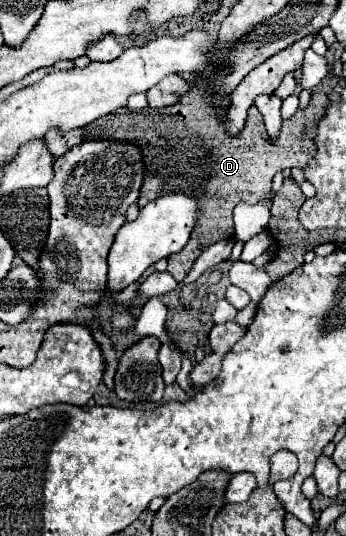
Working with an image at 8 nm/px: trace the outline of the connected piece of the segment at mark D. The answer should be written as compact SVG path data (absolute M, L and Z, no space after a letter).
M195 89L183 97L181 103L175 107L165 107L163 111L149 107L143 109L143 113L123 109L101 117L83 127L83 141L125 141L141 149L145 179L139 191L139 207L145 207L151 199L157 199L165 191L207 191L207 199L203 199L205 215L199 219L195 235L191 235L191 241L183 251L167 259L167 271L181 283L203 249L235 235L233 209L237 203L259 203L269 195L271 179L279 171L307 167L309 159L313 159L317 151L313 137L317 135L317 125L323 119L327 105L329 97L323 91L315 91L305 111L297 111L289 121L283 121L283 129L277 139L267 135L259 109L250 107L243 131L239 135L231 135L227 133L227 117L217 115L213 95Z

